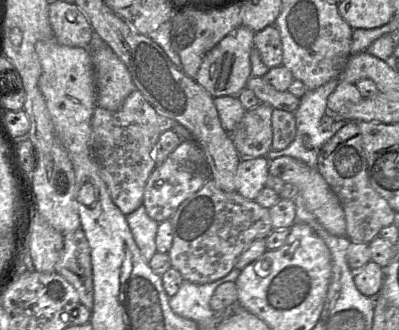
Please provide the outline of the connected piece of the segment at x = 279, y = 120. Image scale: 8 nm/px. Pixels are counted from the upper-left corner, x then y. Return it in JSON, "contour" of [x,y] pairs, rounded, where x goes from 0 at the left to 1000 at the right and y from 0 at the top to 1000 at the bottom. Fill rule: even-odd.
{"contour":[[[835,239],[787,273],[769,279],[752,297],[752,315],[737,342],[704,330],[682,336],[682,455],[672,464],[672,482],[699,473],[742,479],[782,509],[794,509],[797,470],[807,442],[825,427],[865,376],[867,364],[842,364],[825,397],[805,388],[805,361],[820,342],[820,309],[827,285],[847,258],[850,239]],[[772,409],[782,424],[782,452],[769,452],[759,433],[759,412]]]}

